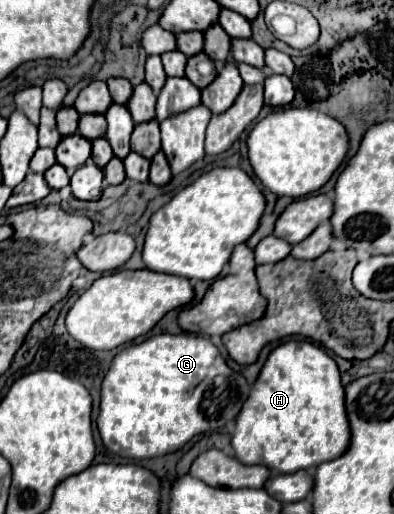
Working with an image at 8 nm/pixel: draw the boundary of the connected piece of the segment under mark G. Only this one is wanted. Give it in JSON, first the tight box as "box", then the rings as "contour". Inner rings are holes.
{"box":[97,334,249,458],"contour":[[[157,334],[141,344],[131,344],[121,350],[101,384],[101,404],[97,428],[103,444],[125,458],[153,458],[181,448],[187,440],[201,432],[233,430],[233,422],[241,404],[249,394],[249,384],[241,374],[235,374],[211,344],[211,340],[193,334]]]}

